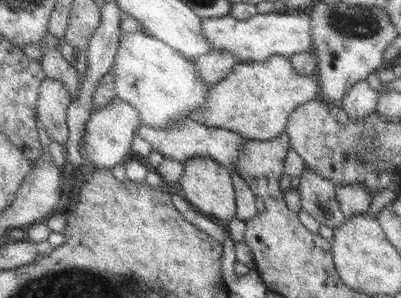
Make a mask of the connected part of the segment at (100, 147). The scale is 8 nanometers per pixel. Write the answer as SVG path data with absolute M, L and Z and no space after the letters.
M115 96L110 104L95 110L86 126L83 144L86 149L85 160L96 168L111 170L114 166L125 163L131 157L133 140L137 136L137 128L142 126L139 111L132 104Z

